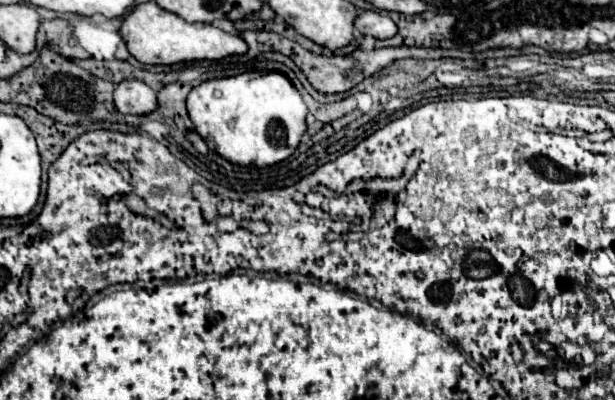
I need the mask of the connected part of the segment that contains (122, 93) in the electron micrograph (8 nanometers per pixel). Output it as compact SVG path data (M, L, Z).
M120 81L114 89L114 103L120 113L148 115L156 109L156 93L142 81Z

